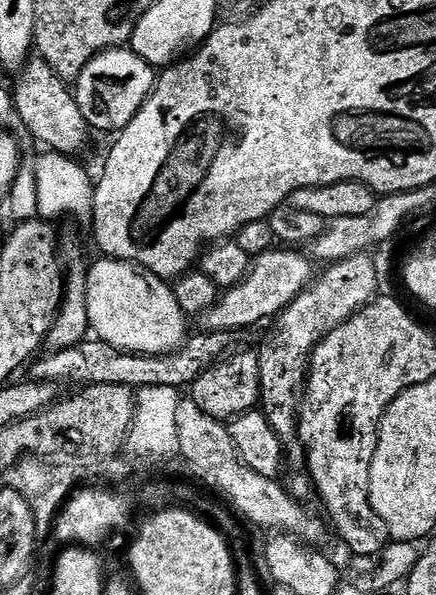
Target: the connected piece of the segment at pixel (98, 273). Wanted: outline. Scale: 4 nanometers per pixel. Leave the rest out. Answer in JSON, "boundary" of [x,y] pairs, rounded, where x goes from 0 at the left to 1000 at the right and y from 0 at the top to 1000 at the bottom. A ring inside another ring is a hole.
{"boundary":[[[225,434],[218,444],[213,439],[204,445],[197,492],[206,558],[275,588],[374,598],[399,592],[431,570],[431,533],[413,521],[397,482],[333,450],[296,444],[289,437]]]}

